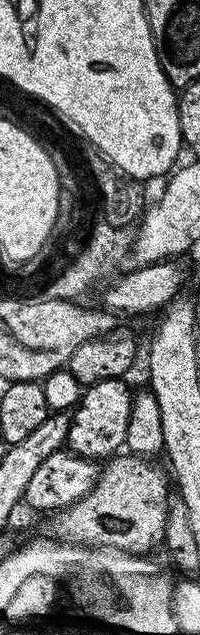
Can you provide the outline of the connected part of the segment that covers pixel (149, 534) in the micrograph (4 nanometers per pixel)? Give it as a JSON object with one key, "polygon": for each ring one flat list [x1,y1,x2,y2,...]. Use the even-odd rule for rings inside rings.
{"polygon":[[129,451,109,458,109,460,107,460,105,464,101,466,96,483,92,487,92,491,88,491,88,495,84,495,84,499,80,499,76,503,72,503,72,505,67,509,57,510,56,516,53,518,53,520,55,519,54,529,59,534,55,534,57,534,57,536,61,538,63,542,73,543,83,547,93,547,96,549,119,549,121,553,132,553,135,555,153,554,155,552,153,549,156,547,159,548,159,546,162,545,162,540,164,539,164,527,165,524,168,523,168,507,170,506,170,499,172,496,172,485,168,480,167,470,163,468,163,466,162,470,160,466,154,464,158,463,155,463,153,460,147,459,145,457,136,457]]}

